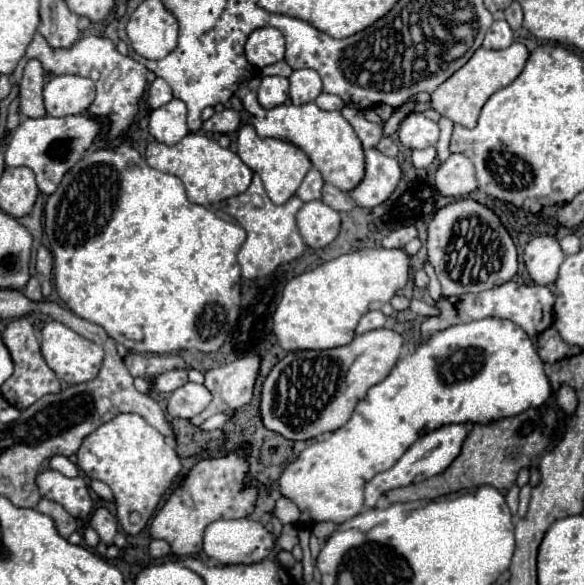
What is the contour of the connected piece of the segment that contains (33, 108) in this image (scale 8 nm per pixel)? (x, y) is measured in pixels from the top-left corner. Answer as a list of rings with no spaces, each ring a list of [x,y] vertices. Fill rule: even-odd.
[[[29,59],[23,71],[23,79],[19,83],[19,101],[21,113],[25,117],[43,117],[43,87],[45,87],[45,71],[39,59]]]

